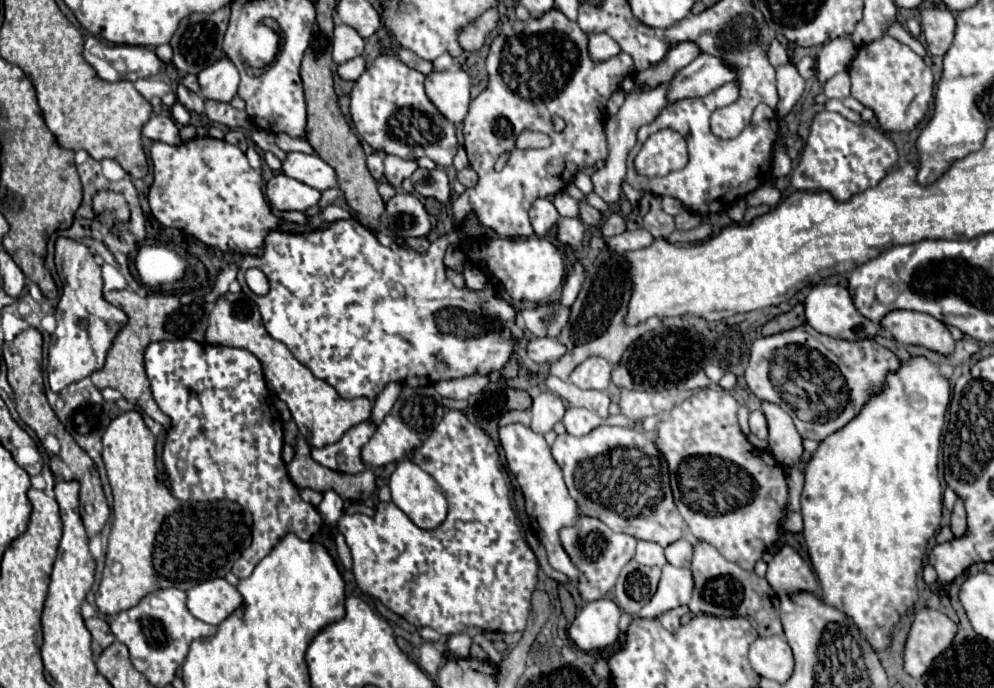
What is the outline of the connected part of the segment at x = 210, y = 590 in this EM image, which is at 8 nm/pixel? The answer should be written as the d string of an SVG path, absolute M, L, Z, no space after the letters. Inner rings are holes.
M212 578L188 590L188 610L192 616L214 626L226 620L242 600L240 592L224 578Z

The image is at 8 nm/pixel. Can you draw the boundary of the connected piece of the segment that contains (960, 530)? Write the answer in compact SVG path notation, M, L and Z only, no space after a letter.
M958 498L952 510L952 520L950 520L950 528L954 532L954 536L964 536L966 532L966 512L964 512L964 504Z

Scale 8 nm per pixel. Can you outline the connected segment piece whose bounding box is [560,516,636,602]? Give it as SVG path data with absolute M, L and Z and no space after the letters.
M582 516L578 520L578 526L574 524L570 528L562 528L560 540L562 540L564 550L568 552L568 556L572 558L572 562L580 570L580 578L578 578L576 588L578 588L578 594L586 602L604 598L608 594L608 590L616 584L620 570L634 558L634 548L636 548L636 540L632 536L616 534L600 520L588 518L588 516Z

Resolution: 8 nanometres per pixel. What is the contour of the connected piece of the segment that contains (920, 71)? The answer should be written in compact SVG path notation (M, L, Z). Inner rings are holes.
M884 36L872 44L860 46L856 58L848 68L852 80L852 98L870 108L884 132L910 132L926 116L934 96L934 76L924 60L906 44Z

